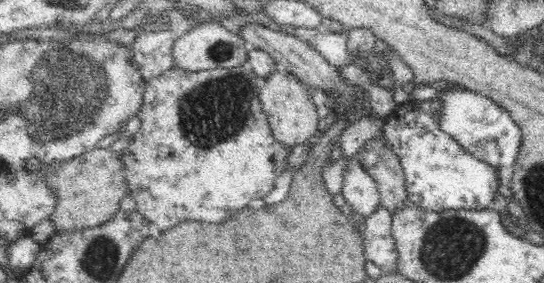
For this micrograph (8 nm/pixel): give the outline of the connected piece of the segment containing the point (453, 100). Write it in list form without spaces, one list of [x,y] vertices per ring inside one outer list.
[[[466,88],[445,90],[438,99],[442,103],[439,123],[446,134],[455,138],[458,144],[472,156],[487,162],[490,166],[496,168],[513,166],[522,137],[519,126],[512,121],[512,116],[507,110],[491,98]]]

